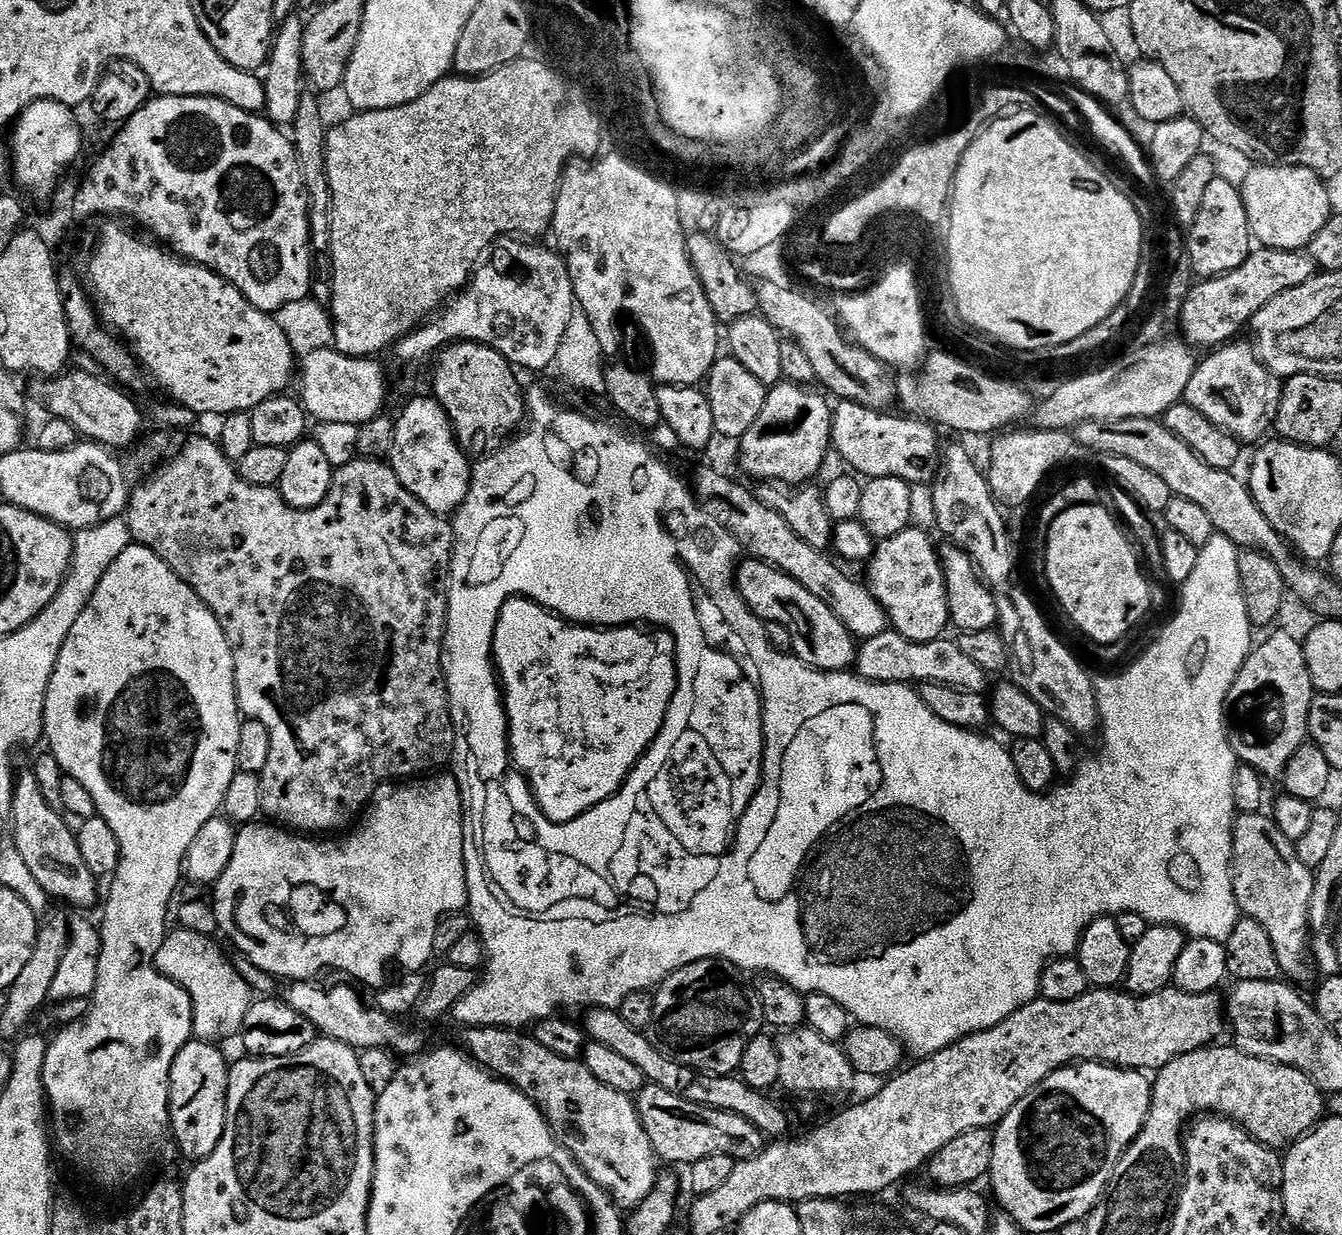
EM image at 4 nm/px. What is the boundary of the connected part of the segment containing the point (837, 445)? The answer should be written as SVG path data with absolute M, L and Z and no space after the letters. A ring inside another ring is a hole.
M849 400L839 401L832 413L831 447L835 455L837 452L853 468L849 468L853 473L864 478L902 478L913 486L931 485L942 463L942 443L936 437L937 429L923 418L888 415L892 414L875 412Z

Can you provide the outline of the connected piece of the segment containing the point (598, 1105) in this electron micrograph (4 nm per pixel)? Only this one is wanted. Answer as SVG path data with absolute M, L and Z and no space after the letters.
M470 1028L463 1033L467 1055L471 1056L481 1068L501 1080L507 1080L520 1092L526 1093L546 1118L552 1128L556 1141L567 1150L582 1166L586 1175L612 1196L612 1201L622 1210L633 1210L654 1190L657 1182L658 1157L646 1138L640 1116L636 1113L633 1097L624 1096L610 1086L602 1086L590 1070L580 1060L567 1060L542 1046L531 1035L511 1028Z

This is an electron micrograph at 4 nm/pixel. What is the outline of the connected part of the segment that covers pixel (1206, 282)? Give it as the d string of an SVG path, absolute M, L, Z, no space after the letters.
M1263 246L1257 247L1252 255L1246 258L1246 262L1242 262L1242 266L1238 266L1238 270L1228 272L1224 276L1214 276L1211 278L1201 279L1193 284L1189 292L1189 297L1182 306L1178 328L1184 331L1183 339L1187 341L1193 349L1215 350L1229 342L1235 341L1240 331L1247 329L1252 323L1252 319L1258 314L1258 310L1262 310L1262 306L1266 306L1274 298L1278 298L1278 294L1282 294L1286 290L1294 290L1294 286L1302 286L1306 282L1310 282L1318 274L1318 269L1314 258L1308 255L1307 251L1301 250L1274 250Z

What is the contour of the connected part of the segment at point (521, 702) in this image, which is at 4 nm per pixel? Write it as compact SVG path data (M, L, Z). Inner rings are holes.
M515 601L508 604L504 609L504 616L501 616L494 655L503 675L502 699L504 711L508 714L509 744L516 744L516 760L524 764L524 772L528 772L528 776L532 776L532 784L536 784L536 796L540 796L540 804L544 804L544 816L540 820L546 825L551 825L553 829L570 830L578 826L594 810L598 810L606 800L623 792L628 783L631 783L634 772L638 770L634 766L637 757L650 754L656 744L659 744L660 728L664 724L668 706L676 701L678 690L678 668L681 668L681 660L676 632L612 632L612 628L600 630L588 626L567 628L551 617L546 617L540 609L534 608L531 604L519 604L519 601Z

